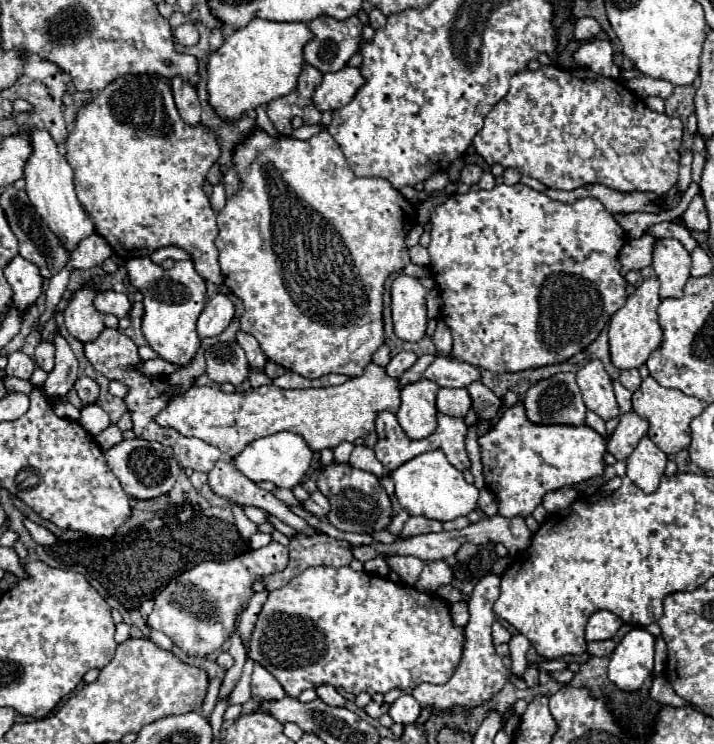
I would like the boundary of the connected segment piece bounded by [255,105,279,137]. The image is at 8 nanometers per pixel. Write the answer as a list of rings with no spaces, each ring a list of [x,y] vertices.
[[[259,105],[259,107],[255,109],[255,113],[257,113],[257,119],[255,119],[255,121],[257,121],[257,125],[259,125],[263,131],[267,131],[267,133],[269,133],[269,135],[273,135],[273,137],[275,137],[275,135],[279,135],[279,133],[275,131],[273,123],[269,121],[269,117],[267,117],[267,113],[265,113],[265,107],[263,107],[263,105]]]

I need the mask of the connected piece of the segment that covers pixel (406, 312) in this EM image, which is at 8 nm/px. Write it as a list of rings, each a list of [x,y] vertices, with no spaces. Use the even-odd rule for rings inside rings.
[[[401,273],[391,287],[391,309],[395,335],[403,341],[421,341],[427,329],[427,309],[425,309],[425,287],[419,279]]]

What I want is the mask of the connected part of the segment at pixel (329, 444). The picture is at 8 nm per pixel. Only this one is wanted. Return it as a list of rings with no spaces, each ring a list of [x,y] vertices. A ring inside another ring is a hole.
[[[375,363],[365,367],[365,373],[355,379],[347,379],[337,387],[311,387],[311,389],[279,389],[275,385],[249,389],[245,393],[223,393],[213,387],[187,389],[185,395],[175,397],[167,409],[163,409],[155,421],[161,427],[173,427],[181,435],[199,437],[219,447],[229,457],[243,451],[247,443],[259,437],[267,437],[279,431],[291,431],[305,439],[313,451],[333,449],[343,441],[353,443],[359,437],[367,437],[375,429],[375,417],[381,411],[395,413],[399,409],[401,385],[399,379],[387,375],[387,371]]]

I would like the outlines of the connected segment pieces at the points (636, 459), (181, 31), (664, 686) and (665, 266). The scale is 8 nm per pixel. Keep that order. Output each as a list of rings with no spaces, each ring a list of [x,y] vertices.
[[[643,437],[627,459],[627,477],[645,493],[653,493],[659,487],[665,463],[667,455],[649,437]]]
[[[185,23],[185,25],[179,25],[177,29],[173,29],[173,37],[175,37],[177,43],[183,45],[183,47],[197,45],[197,41],[199,41],[199,33],[197,33],[195,25],[191,25],[191,23]]]
[[[655,677],[653,679],[653,687],[651,687],[651,697],[659,703],[665,705],[673,705],[673,707],[683,707],[683,705],[691,705],[687,701],[683,701],[671,687],[671,683],[665,677]]]
[[[659,239],[653,251],[653,269],[661,283],[659,297],[681,297],[683,285],[691,277],[691,255],[677,239]]]

